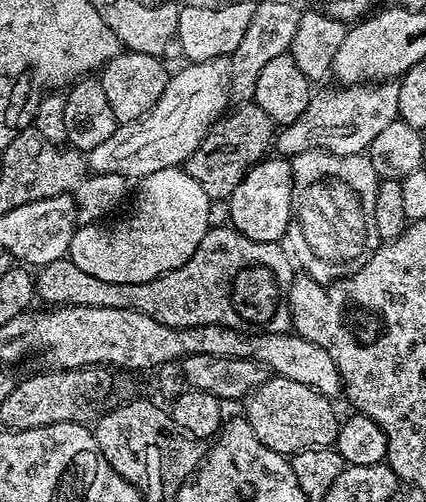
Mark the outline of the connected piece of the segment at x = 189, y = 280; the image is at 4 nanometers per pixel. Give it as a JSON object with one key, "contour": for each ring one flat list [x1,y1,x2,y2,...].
{"contour":[[224,224,224,226,212,225,205,232,201,244,197,244,197,252,193,252,193,256,189,256,189,260,185,260,185,264,181,264,181,268,173,268,169,272,141,284,113,284,109,280,97,280,97,276,89,276,89,272,77,268,77,264,73,264,70,257,58,258,53,260,53,264,38,267,37,273,34,275,35,292,38,301,40,303,42,301,47,302,43,304,51,308,57,306,125,308,126,310,136,310,145,316,153,316,153,320,173,328,221,326,221,320,223,320,223,294,225,294,223,292,223,282,229,282,231,274,237,268,237,262,241,262,243,252,254,243,253,240,243,237,230,224]]}

